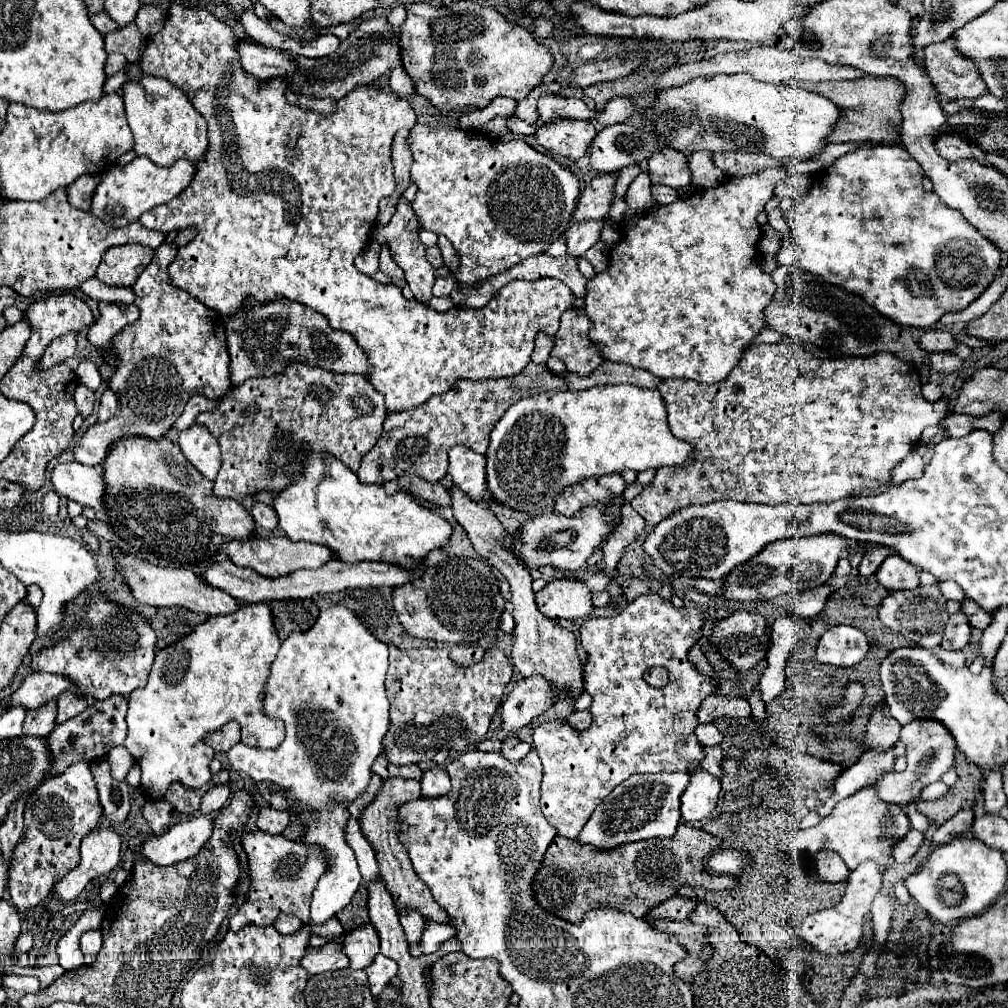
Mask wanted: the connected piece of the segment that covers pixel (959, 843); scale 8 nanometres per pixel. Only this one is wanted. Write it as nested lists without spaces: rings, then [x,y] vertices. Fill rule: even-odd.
[[[955,837],[949,843],[937,847],[919,873],[905,879],[905,887],[913,899],[939,923],[955,923],[965,917],[975,917],[983,913],[999,893],[1005,891],[1007,865],[1001,851],[987,847],[975,837]],[[947,879],[955,881],[947,881]]]

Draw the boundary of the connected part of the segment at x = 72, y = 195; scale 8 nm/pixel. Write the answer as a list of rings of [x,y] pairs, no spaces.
[[[83,175],[83,177],[75,179],[67,189],[69,203],[73,207],[79,207],[81,211],[89,211],[91,197],[93,197],[97,185],[99,185],[99,175]]]

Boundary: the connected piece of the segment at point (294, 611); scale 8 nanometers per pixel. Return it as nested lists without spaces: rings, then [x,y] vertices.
[[[313,599],[307,601],[273,601],[271,603],[275,627],[279,631],[279,639],[283,641],[293,631],[307,631],[317,619],[319,607]]]

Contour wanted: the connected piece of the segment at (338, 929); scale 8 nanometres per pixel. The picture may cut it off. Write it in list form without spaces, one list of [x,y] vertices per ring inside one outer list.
[[[329,919],[329,921],[321,923],[321,925],[315,925],[315,927],[311,925],[311,931],[313,931],[315,935],[323,935],[323,937],[335,939],[335,937],[339,937],[339,935],[343,933],[343,927],[341,927],[339,919]]]

